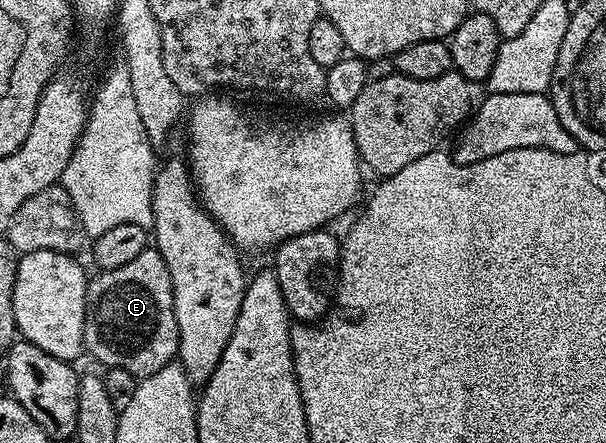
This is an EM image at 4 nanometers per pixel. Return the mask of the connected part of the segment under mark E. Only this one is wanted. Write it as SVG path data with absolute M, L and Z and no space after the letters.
M149 246L138 254L138 258L133 258L131 262L126 262L126 266L118 266L118 270L100 270L88 281L86 290L86 318L84 319L84 347L87 355L92 355L94 359L104 368L121 368L137 378L143 378L150 374L158 374L162 366L173 363L177 359L180 350L180 339L178 338L178 318L174 314L174 294L172 293L172 283L170 282L170 270L162 258L162 254L155 248Z

